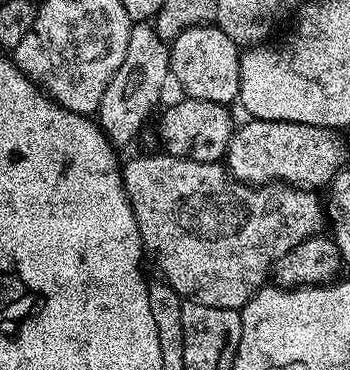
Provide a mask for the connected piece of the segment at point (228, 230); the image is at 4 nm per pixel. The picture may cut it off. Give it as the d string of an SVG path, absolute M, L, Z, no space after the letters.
M158 152L149 154L146 158L133 158L129 163L121 166L121 183L125 189L127 200L131 204L131 212L135 216L135 224L139 228L142 247L151 257L157 261L157 266L161 269L160 277L175 292L181 295L182 299L208 306L218 306L219 308L231 308L240 310L253 299L254 294L270 281L273 265L295 244L299 244L304 238L314 237L321 226L321 221L326 221L327 214L323 209L323 202L316 198L314 191L309 188L298 188L290 186L280 180L268 184L246 184L238 182L228 169L221 162L196 162L190 158L173 158L170 154Z

